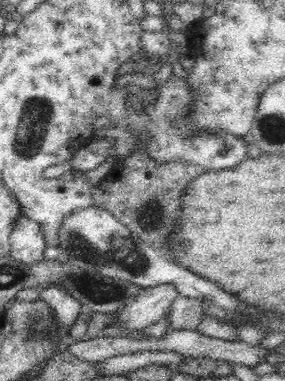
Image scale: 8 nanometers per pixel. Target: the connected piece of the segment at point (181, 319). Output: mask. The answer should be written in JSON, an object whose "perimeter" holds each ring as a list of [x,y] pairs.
{"perimeter":[[[179,295],[169,308],[168,331],[177,329],[196,330],[202,317],[209,315],[204,310],[204,301],[188,299]]]}

